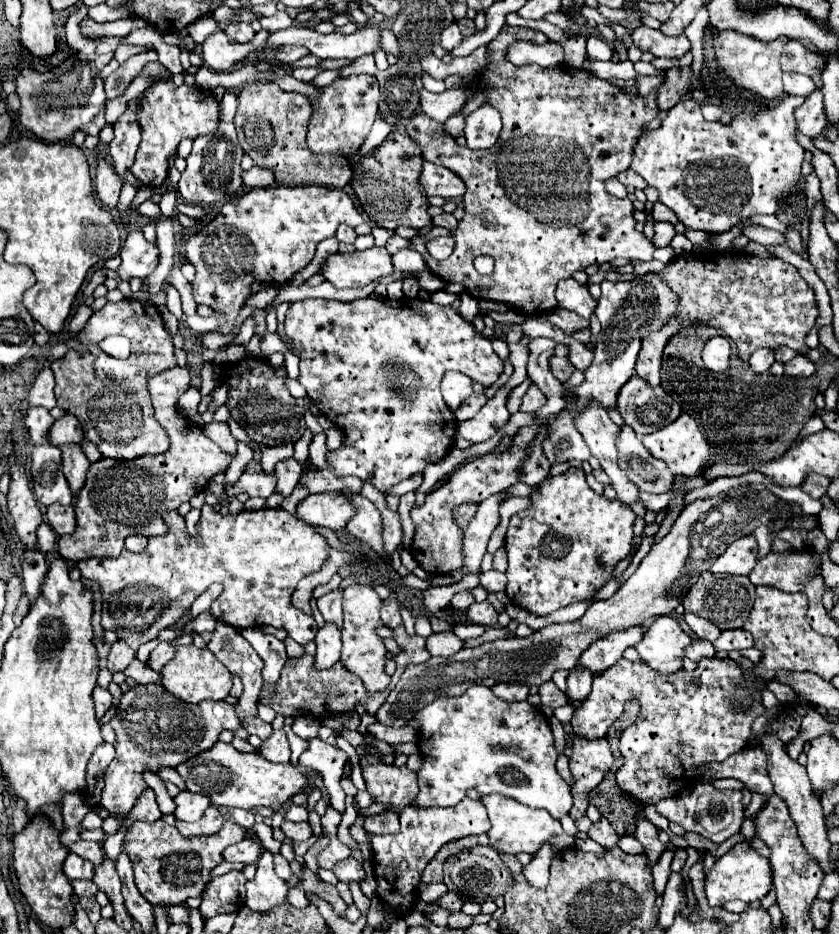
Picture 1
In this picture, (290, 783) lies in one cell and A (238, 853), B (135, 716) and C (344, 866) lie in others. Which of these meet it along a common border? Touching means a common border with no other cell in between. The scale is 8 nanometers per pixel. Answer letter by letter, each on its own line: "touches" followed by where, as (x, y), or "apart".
A: apart
B: touches (209, 748)
C: apart

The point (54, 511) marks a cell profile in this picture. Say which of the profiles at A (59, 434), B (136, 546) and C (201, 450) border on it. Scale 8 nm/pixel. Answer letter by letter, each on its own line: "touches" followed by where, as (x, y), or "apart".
A: apart
B: apart
C: touches (76, 522)

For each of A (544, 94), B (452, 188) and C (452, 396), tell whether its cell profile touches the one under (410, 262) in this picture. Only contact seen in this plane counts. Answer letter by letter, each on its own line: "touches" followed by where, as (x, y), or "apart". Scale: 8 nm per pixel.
A: touches (420, 254)
B: apart
C: apart

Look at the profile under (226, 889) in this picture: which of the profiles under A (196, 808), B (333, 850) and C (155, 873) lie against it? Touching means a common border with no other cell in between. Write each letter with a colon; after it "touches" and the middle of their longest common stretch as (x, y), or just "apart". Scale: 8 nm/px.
A: apart
B: apart
C: touches (205, 886)

